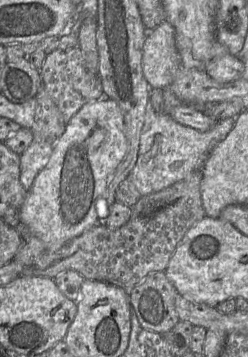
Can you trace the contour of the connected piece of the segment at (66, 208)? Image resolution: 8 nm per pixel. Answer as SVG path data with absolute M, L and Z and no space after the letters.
M104 95L100 99L85 104L67 122L65 132L62 134L62 136L57 140L57 142L53 146L53 152L47 165L38 173L38 175L34 179L32 187L26 193L26 198L19 209L19 219L21 223L21 228L19 228L19 230L23 235L23 241L24 241L24 236L28 236L28 235L35 236L39 238L43 243L45 243L48 246L48 248L58 249L64 244L66 244L68 241L81 235L87 229L99 224L101 220L97 215L97 210L96 210L97 201L100 198L106 199L106 189L107 189L108 182L111 179L112 175L114 174L120 162L125 157L127 150L128 150L128 140L125 132L124 117L118 103L115 100Z

